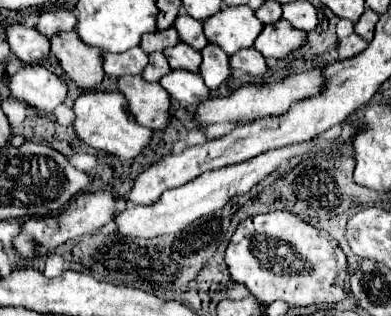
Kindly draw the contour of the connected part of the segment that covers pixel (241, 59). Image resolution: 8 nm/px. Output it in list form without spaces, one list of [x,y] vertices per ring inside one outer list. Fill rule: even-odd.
[[[247,48],[247,50],[241,50],[235,56],[231,56],[231,68],[239,68],[251,76],[263,76],[267,72],[265,58],[255,48]]]

